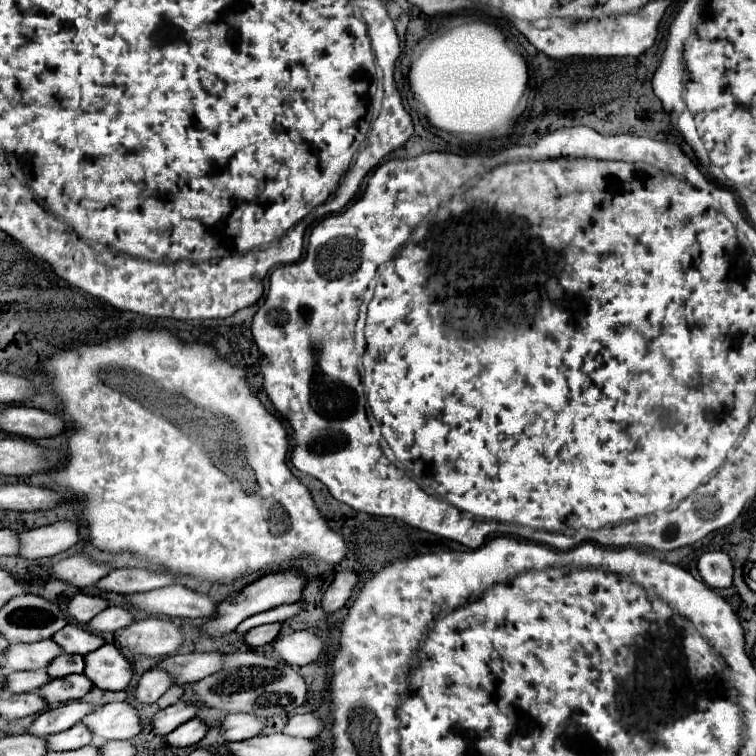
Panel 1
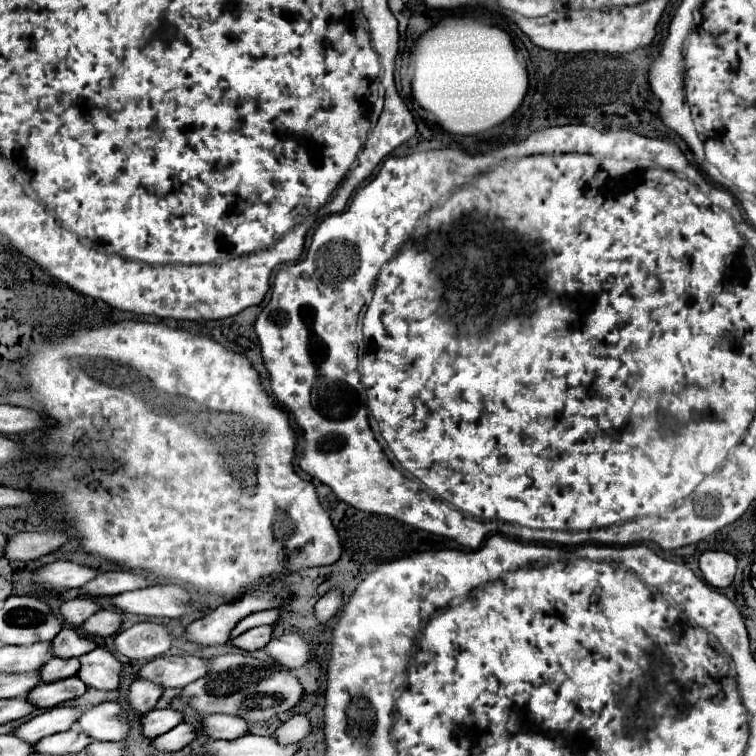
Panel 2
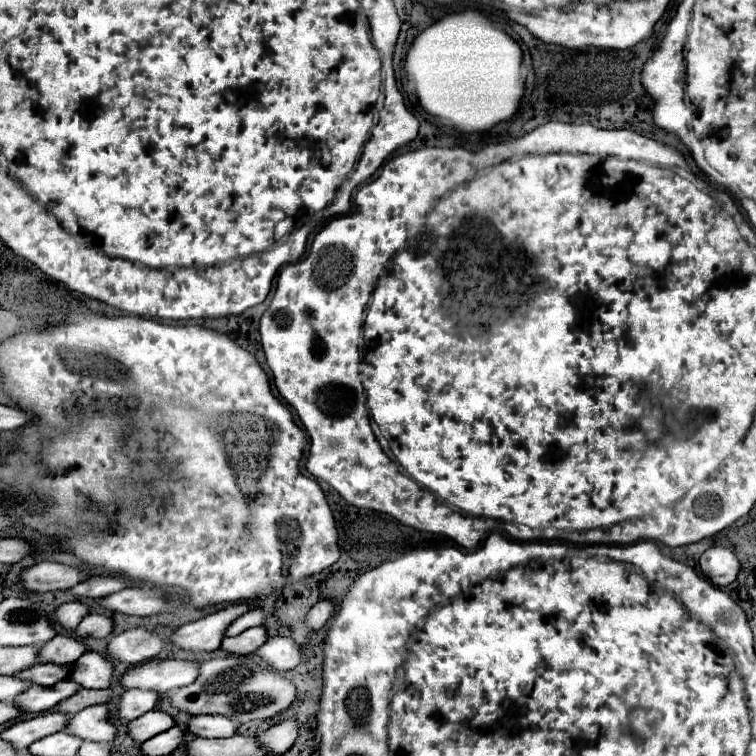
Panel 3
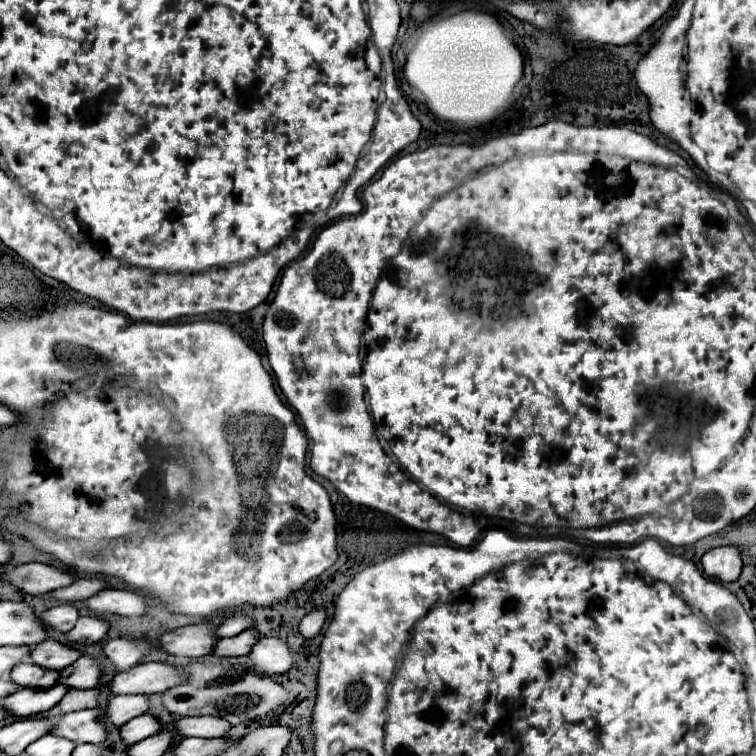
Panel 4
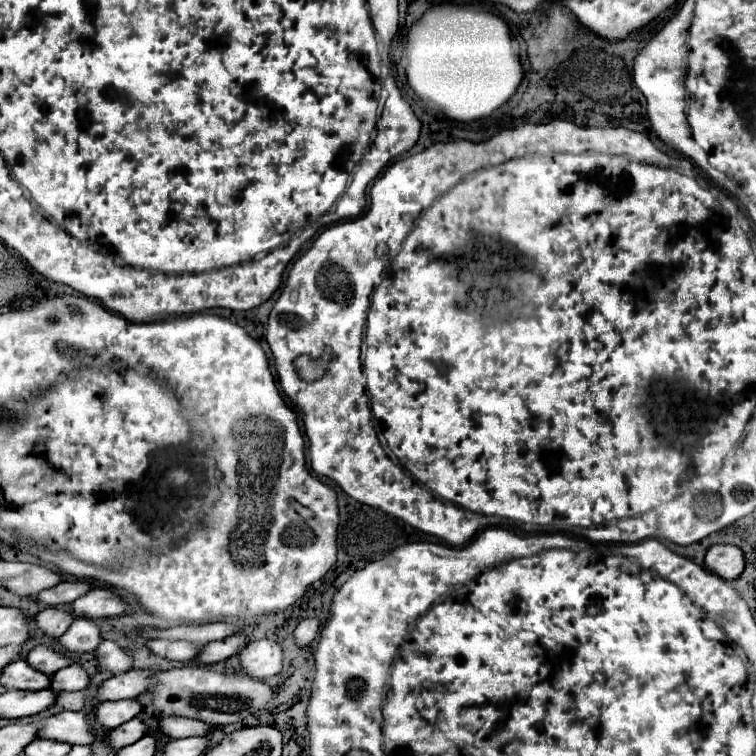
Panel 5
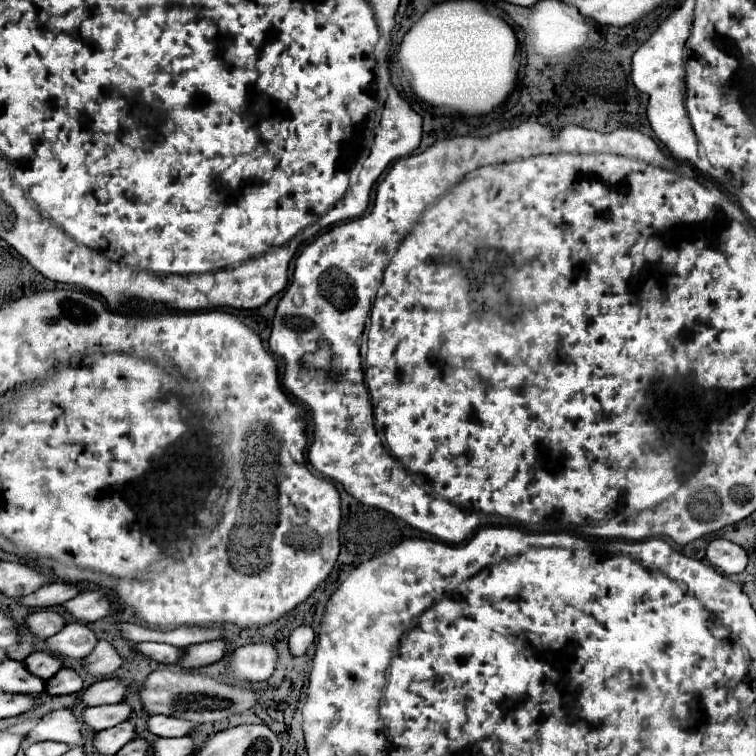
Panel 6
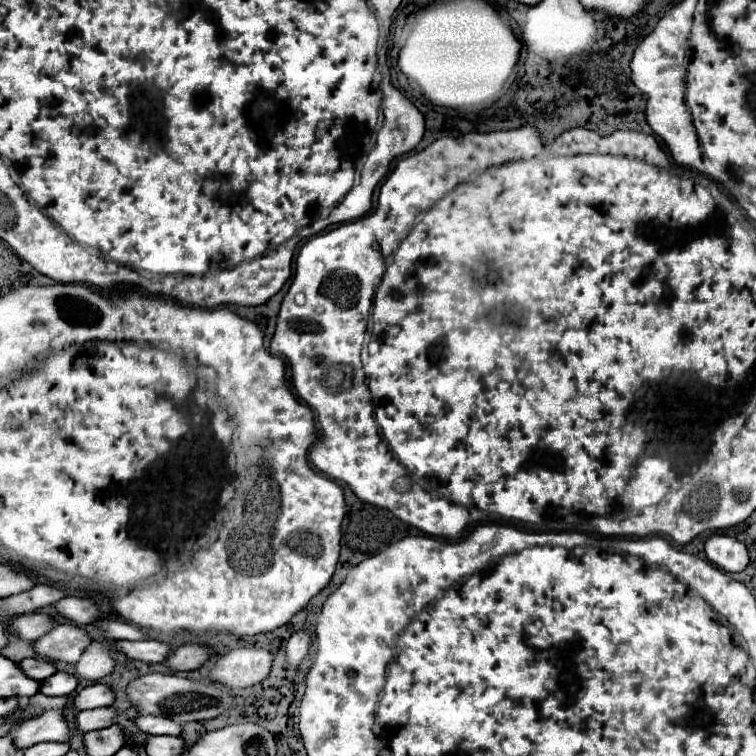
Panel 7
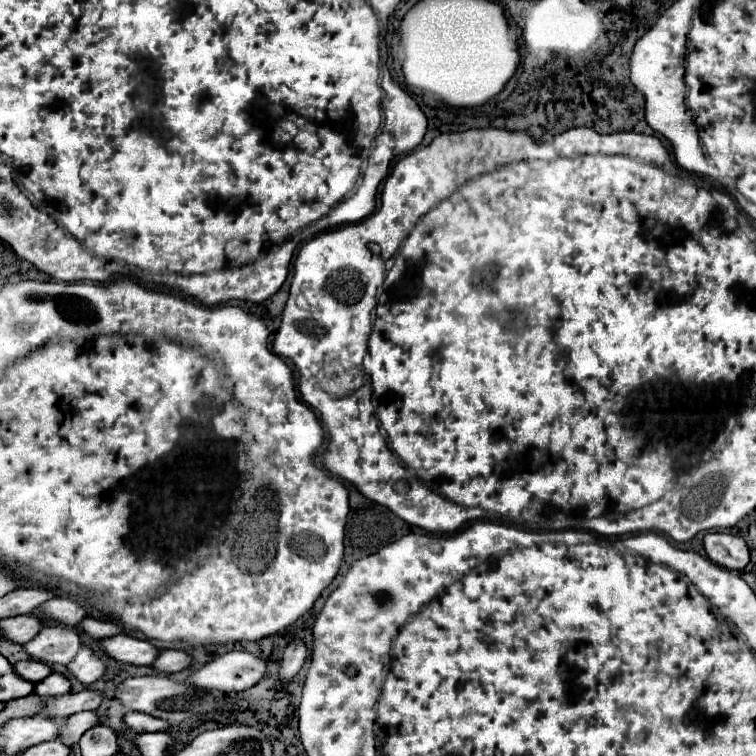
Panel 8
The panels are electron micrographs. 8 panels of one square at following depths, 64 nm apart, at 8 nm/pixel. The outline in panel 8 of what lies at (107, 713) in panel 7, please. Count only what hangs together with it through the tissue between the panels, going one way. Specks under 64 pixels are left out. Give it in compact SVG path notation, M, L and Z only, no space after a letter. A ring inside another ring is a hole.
M78 712L78 714L72 714L68 716L62 724L60 724L60 734L58 734L58 740L62 744L66 744L68 748L72 748L74 744L78 744L80 736L90 728L90 726L96 726L98 724L98 718L94 712Z

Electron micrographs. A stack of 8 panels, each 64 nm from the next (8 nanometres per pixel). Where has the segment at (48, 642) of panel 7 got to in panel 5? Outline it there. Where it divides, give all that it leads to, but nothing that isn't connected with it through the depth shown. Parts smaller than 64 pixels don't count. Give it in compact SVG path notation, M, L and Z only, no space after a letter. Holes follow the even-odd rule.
M76 618L70 628L66 630L66 634L62 634L58 638L58 644L62 650L66 652L76 652L76 654L84 654L84 652L92 652L96 650L96 646L100 644L100 630L98 626L88 620L88 618Z

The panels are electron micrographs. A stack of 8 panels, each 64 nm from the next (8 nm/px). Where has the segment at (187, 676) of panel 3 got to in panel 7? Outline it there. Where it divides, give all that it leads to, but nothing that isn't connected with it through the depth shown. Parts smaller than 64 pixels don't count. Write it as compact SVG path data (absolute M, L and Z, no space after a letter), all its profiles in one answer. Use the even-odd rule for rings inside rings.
M92 684L76 694L76 698L72 700L72 708L80 712L80 710L90 710L90 708L110 706L112 702L114 702L114 692L108 686Z

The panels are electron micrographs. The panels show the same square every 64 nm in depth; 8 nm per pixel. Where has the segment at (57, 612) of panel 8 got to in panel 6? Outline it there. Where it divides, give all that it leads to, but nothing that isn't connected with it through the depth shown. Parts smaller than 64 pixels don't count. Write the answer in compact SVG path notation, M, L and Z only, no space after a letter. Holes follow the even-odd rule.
M80 592L70 602L64 602L62 606L74 620L82 624L96 622L110 612L110 602L102 592Z

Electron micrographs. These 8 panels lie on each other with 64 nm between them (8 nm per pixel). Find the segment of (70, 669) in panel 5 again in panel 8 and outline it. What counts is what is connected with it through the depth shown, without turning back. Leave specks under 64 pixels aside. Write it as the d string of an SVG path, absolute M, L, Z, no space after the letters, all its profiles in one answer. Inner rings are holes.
M56 672L46 676L42 682L34 684L34 694L44 696L44 698L60 696L60 694L66 694L66 692L70 692L70 680L62 674L56 674Z

